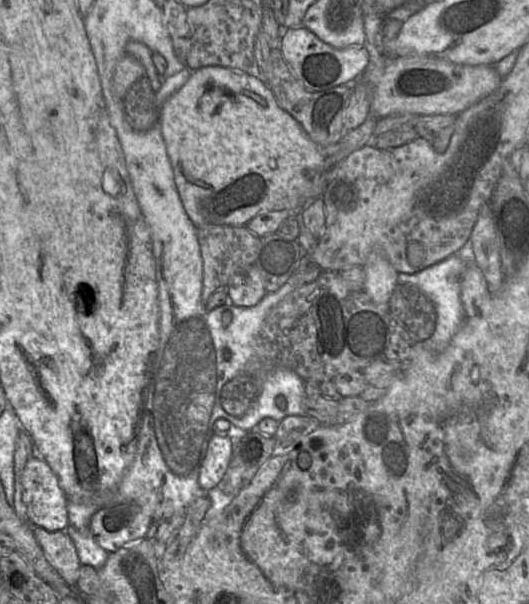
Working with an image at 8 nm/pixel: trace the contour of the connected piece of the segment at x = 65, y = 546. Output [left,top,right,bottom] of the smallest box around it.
[33,527,82,588]

